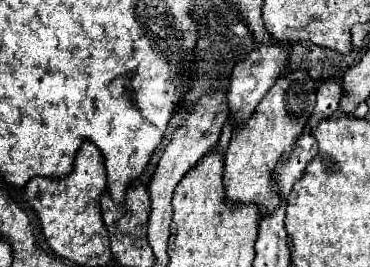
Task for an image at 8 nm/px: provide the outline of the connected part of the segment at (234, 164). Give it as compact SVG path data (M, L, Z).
M293 71L275 81L263 101L257 105L249 123L241 127L241 131L233 131L229 149L225 153L225 201L231 205L255 203L259 207L259 215L271 215L281 203L279 185L275 181L275 165L293 151L295 141L303 133L307 119L311 117L315 107L315 89L313 81L305 71Z

